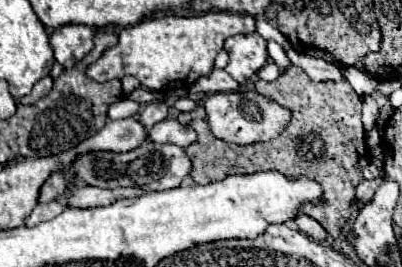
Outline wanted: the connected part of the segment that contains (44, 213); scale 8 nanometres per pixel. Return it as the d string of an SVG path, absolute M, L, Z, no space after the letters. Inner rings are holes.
M59 201L39 203L39 205L37 205L37 207L31 211L31 215L27 217L25 225L27 225L27 227L33 227L33 225L37 225L37 223L41 223L41 221L49 221L49 219L57 217L57 215L59 215L63 209L65 209L65 205L61 205Z

